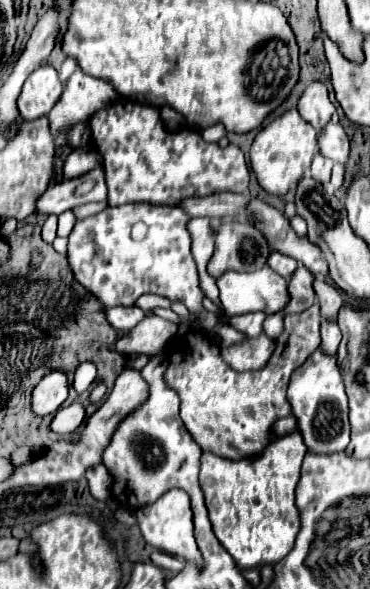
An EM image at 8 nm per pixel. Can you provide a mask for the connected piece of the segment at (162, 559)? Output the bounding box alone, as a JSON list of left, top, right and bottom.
[151,550,185,572]

